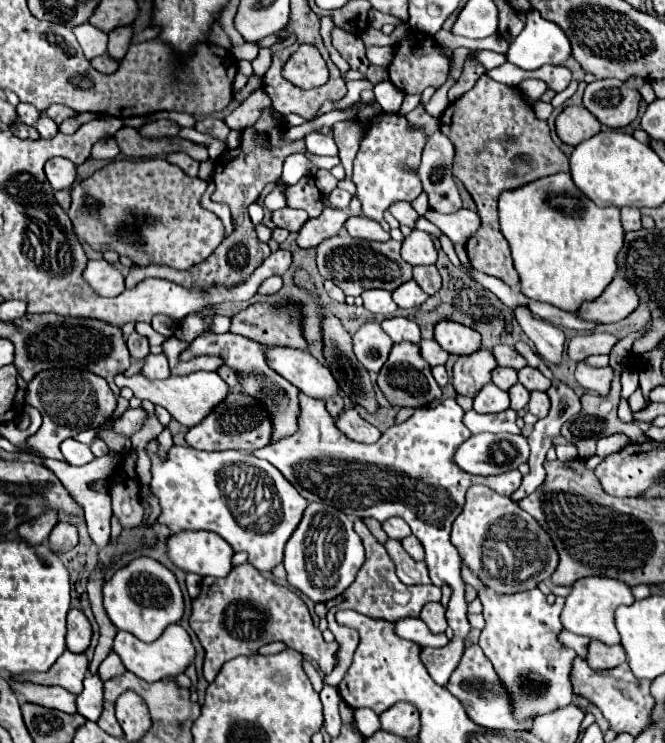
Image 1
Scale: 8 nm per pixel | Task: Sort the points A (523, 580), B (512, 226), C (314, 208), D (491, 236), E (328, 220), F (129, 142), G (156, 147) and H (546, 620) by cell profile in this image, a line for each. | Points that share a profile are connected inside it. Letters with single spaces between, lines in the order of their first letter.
A
B
C
D
E
F G
H

